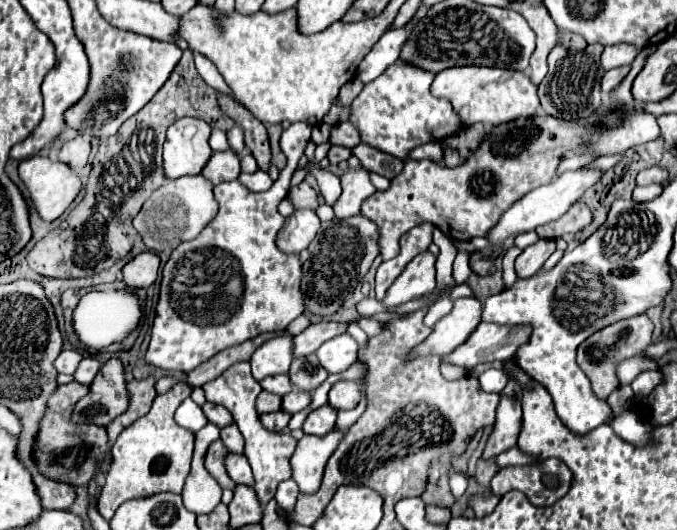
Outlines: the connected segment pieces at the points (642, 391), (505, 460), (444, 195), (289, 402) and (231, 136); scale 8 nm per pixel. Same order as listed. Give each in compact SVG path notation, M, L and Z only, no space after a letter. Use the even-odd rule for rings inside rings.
M645 370L631 383L631 388L635 395L647 397L655 388L655 384L659 384L659 380L661 380L661 376L659 376L658 370Z
M513 446L511 450L501 452L501 454L497 456L497 466L499 466L499 468L503 468L503 466L515 466L515 464L523 466L523 464L533 464L533 462L535 462L535 460L529 458L529 456L525 456L523 452L519 452L517 446Z
M537 114L491 128L479 152L457 168L445 168L431 160L405 160L403 172L391 180L391 186L383 192L377 190L361 204L361 214L379 228L379 256L383 260L395 258L399 254L399 238L423 222L435 224L453 240L485 236L515 200L551 182L559 158L593 132L593 126L559 124L553 116Z
M293 390L291 394L283 396L283 406L281 406L281 410L283 410L283 412L289 412L289 414L295 414L295 412L307 408L309 402L311 402L311 394L309 394L309 392Z
M235 125L229 132L227 132L227 140L229 140L229 146L241 154L243 152L243 130L239 126Z

